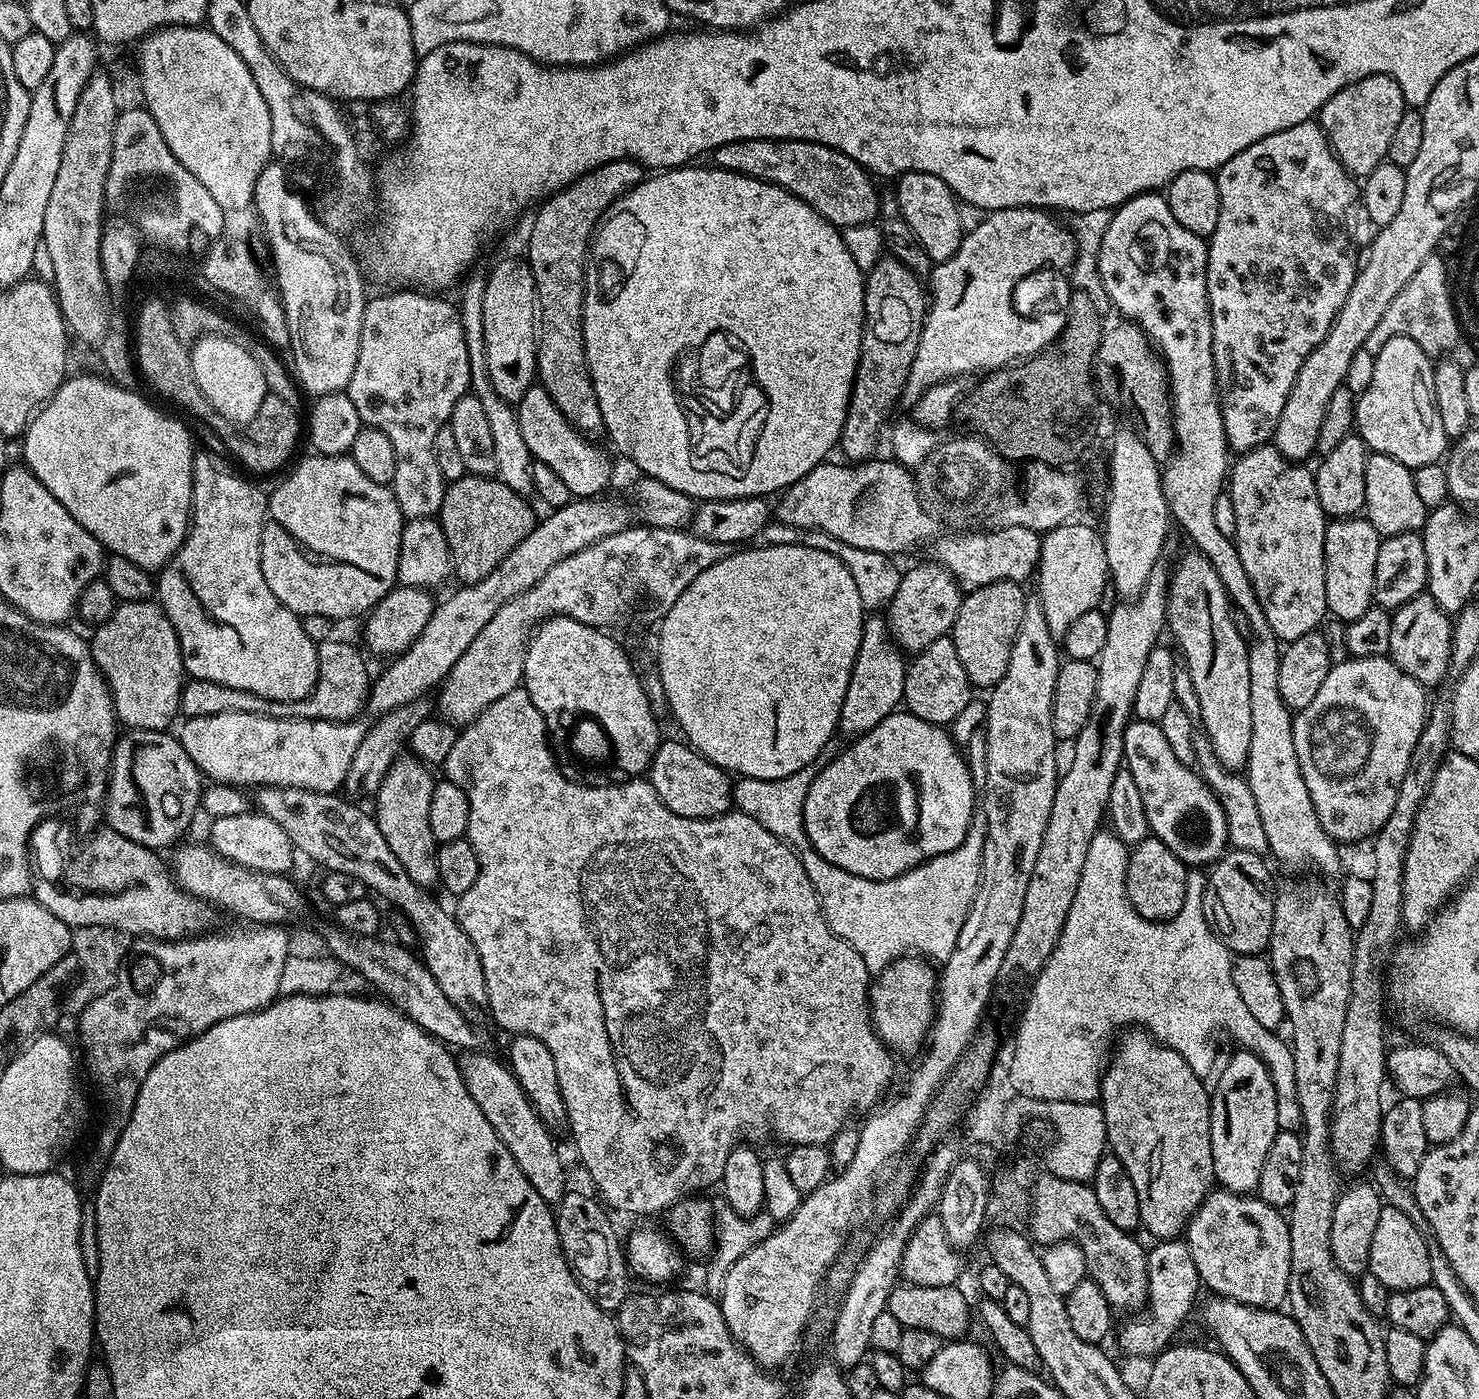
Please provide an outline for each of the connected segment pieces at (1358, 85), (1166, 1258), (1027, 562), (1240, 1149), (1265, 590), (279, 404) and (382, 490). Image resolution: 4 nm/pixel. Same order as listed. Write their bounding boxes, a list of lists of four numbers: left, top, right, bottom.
[[1318,75,1406,178],[1120,1239,1202,1357],[935,526,1041,590],[1210,1050,1278,1196],[1226,443,1329,642],[208,395,302,472],[260,455,406,622]]

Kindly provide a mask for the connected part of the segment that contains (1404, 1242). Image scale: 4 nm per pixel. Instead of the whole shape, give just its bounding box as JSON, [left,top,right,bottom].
[1368,1207,1432,1292]

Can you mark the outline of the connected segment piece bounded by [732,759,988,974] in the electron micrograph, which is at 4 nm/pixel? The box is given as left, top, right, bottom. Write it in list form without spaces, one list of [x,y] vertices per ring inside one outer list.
[[[823,759],[815,760],[810,762],[810,766],[802,766],[802,770],[794,770],[794,774],[786,774],[786,778],[777,780],[737,779],[732,789],[735,807],[747,816],[753,816],[755,820],[762,822],[762,826],[766,826],[770,834],[784,841],[795,852],[814,886],[816,897],[820,900],[820,909],[824,912],[830,930],[846,942],[850,942],[850,946],[854,946],[854,950],[862,954],[862,962],[866,962],[869,973],[879,974],[892,961],[913,954],[932,962],[948,960],[950,954],[954,954],[958,934],[962,934],[962,922],[966,922],[966,914],[982,888],[980,859],[986,856],[988,839],[988,825],[983,815],[973,815],[966,838],[954,850],[941,856],[933,856],[931,860],[925,860],[917,868],[911,868],[908,872],[889,880],[867,880],[826,862],[822,854],[812,849],[812,845],[808,843],[808,835],[804,833],[804,799],[814,778],[823,770],[824,765]]]

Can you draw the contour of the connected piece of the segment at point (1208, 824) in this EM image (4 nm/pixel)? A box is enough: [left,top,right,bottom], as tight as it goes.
[1123,719,1229,866]

